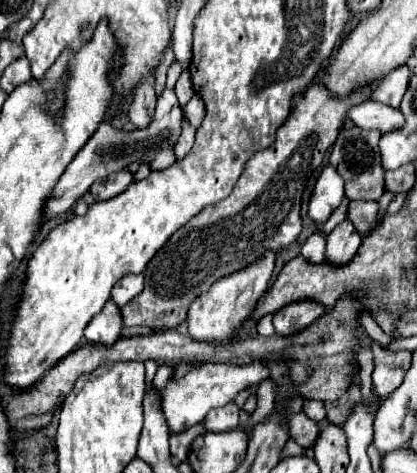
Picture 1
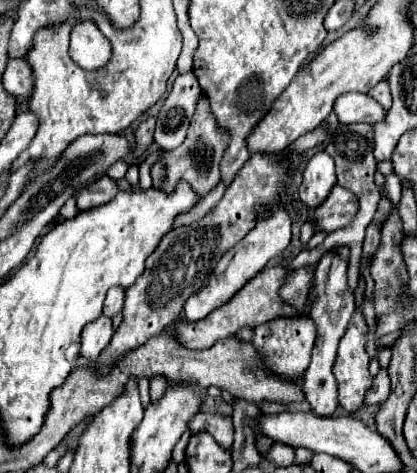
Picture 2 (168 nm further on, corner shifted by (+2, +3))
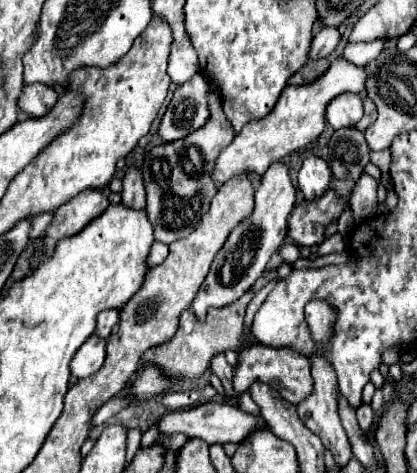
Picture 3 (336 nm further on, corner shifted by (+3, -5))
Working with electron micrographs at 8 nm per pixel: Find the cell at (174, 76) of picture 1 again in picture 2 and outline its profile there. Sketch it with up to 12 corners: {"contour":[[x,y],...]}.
{"contour":[[199,100],[185,142],[151,166],[153,188],[183,180],[205,198],[221,180],[229,132]]}

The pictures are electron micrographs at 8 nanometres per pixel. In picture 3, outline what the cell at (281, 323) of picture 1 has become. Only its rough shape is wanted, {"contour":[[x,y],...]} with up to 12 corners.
{"contour":[[252,344],[238,354],[234,390],[274,386],[290,404],[312,392],[310,360]]}

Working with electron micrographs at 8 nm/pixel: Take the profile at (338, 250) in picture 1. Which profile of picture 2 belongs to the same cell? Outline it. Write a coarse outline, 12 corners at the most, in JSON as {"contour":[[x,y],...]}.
{"contour":[[317,264],[309,318],[317,326],[305,400],[319,416],[339,406],[333,362],[355,312],[347,264]]}

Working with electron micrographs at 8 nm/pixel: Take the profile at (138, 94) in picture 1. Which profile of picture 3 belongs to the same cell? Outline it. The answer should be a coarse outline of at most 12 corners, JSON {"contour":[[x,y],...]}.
{"contour":[[140,166],[124,176],[122,204],[144,210],[146,192]]}

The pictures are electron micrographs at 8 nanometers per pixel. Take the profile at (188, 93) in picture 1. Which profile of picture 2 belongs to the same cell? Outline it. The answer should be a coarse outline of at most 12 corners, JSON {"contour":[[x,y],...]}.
{"contour":[[150,153],[139,166],[139,181],[132,191],[152,187],[150,169],[161,156]]}

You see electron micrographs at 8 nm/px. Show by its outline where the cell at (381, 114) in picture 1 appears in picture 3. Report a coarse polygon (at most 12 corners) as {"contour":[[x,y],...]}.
{"contour":[[358,94],[336,96],[326,108],[334,128],[354,126],[364,116]]}

